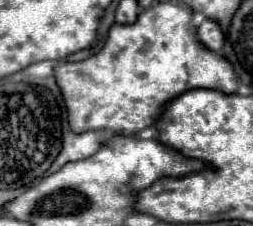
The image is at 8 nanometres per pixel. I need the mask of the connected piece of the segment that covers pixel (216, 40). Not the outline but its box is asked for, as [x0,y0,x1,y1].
[197,20,223,52]

